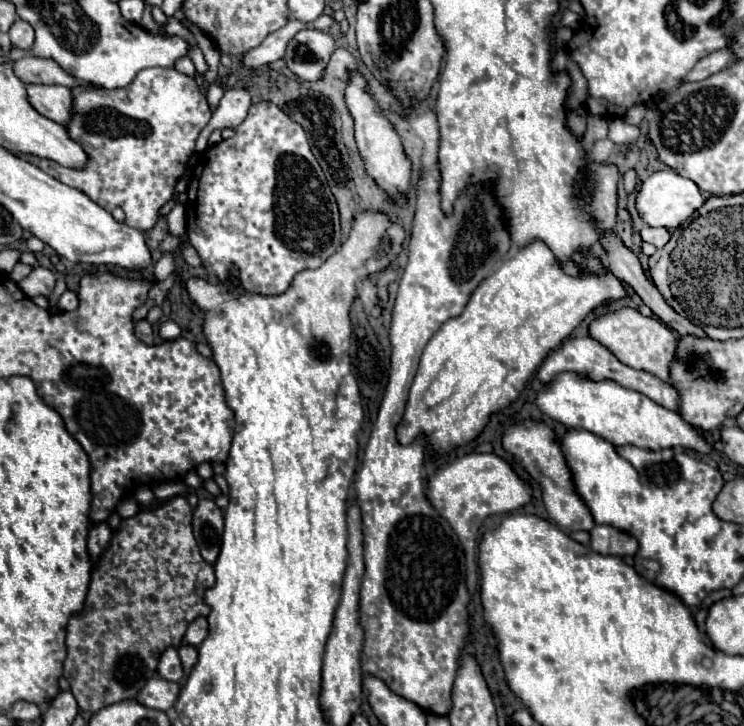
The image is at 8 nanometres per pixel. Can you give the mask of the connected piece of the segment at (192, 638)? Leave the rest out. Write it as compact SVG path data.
M198 616L194 622L190 622L190 626L182 638L182 644L198 646L202 642L202 638L206 638L206 618Z

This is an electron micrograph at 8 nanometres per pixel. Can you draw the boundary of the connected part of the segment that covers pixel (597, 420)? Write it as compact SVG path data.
M560 374L544 392L538 394L536 404L544 414L554 420L560 420L566 428L588 430L612 442L614 446L632 444L650 452L664 448L684 448L702 454L708 454L718 448L718 444L710 444L708 438L700 430L690 426L678 412L666 410L644 394L618 386L612 380L592 382L578 374Z

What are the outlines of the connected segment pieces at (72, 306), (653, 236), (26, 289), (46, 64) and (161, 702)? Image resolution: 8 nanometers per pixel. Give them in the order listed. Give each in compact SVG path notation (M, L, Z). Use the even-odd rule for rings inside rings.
M66 290L60 298L58 298L58 308L60 310L76 310L78 308L78 296L70 290Z
M644 226L640 230L640 236L642 236L644 242L654 244L656 248L664 248L670 240L670 232L666 228L652 228L652 226Z
M36 266L22 282L18 282L18 286L22 288L22 292L24 292L28 298L34 298L34 296L38 296L38 294L50 296L52 290L54 290L54 282L56 282L54 272L50 272L48 268Z
M26 56L16 60L14 74L24 84L60 84L60 86L76 86L78 82L66 74L54 60L44 60L36 56Z
M150 678L150 682L146 682L146 686L142 688L142 694L138 694L138 702L156 708L156 710L168 710L174 706L174 698L178 696L180 684L176 682L168 682L164 678Z

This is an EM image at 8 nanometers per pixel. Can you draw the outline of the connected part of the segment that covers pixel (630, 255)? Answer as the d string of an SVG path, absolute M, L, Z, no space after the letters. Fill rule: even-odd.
M616 234L602 238L602 248L608 254L608 268L612 270L612 274L618 280L630 284L634 288L634 292L642 298L642 302L654 312L654 316L658 316L668 328L672 328L680 336L694 334L696 338L706 338L702 328L698 328L698 326L692 328L692 322L688 318L682 318L678 312L674 312L664 302L662 294L656 290L656 286L652 282L648 282L648 278L644 276L638 256L632 250L628 250Z

